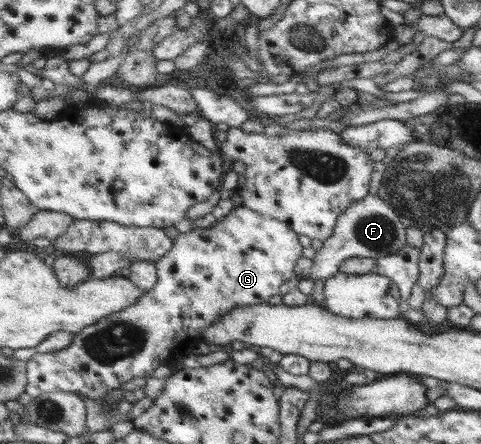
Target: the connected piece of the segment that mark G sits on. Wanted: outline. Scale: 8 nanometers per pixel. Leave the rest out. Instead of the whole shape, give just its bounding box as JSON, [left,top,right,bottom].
[28,206,305,400]

